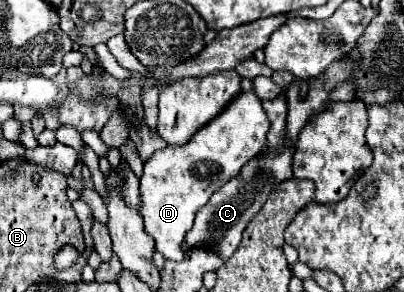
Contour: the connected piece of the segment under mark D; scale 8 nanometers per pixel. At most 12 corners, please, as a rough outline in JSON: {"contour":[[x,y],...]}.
{"contour":[[239,92],[183,146],[143,166],[139,214],[183,258],[197,210],[267,144]]}

